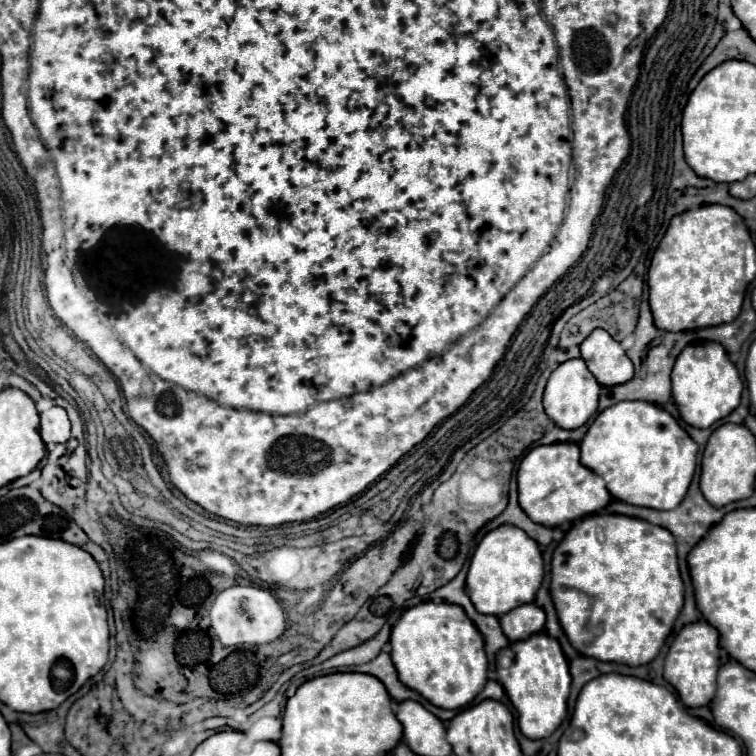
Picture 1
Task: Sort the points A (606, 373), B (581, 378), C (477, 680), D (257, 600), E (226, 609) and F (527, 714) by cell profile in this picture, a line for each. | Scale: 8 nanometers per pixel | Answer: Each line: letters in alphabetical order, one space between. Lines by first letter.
A
B
C
D E
F

